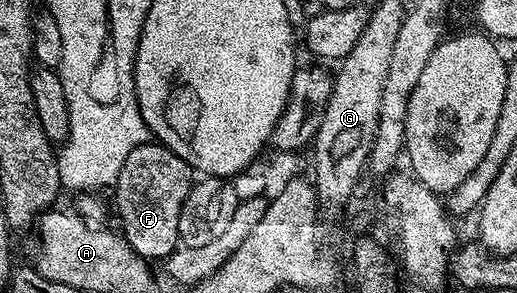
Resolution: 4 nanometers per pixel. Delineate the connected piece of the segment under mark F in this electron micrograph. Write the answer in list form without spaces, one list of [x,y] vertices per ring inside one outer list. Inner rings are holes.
[[[149,143],[130,151],[126,163],[122,163],[114,192],[116,209],[124,224],[122,235],[139,257],[156,263],[156,260],[159,262],[168,258],[181,244],[178,219],[182,215],[182,203],[186,203],[186,195],[190,195],[193,184],[192,166],[174,155],[174,151],[170,151],[165,145]]]

